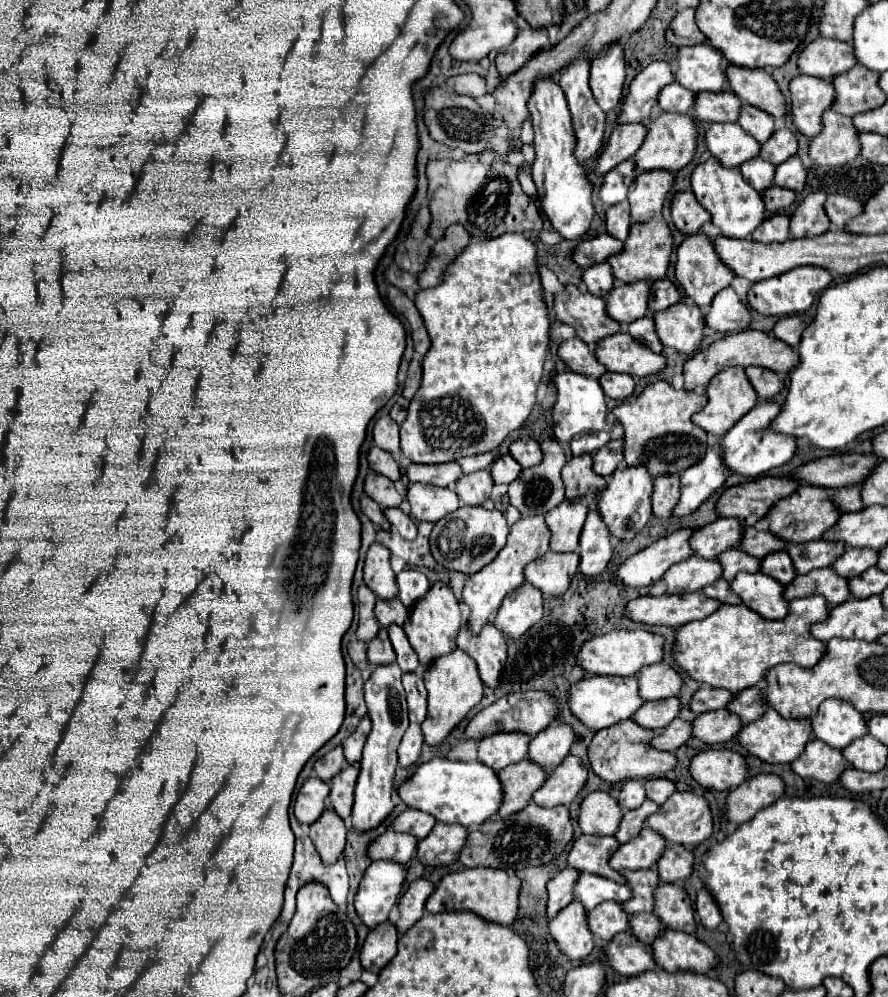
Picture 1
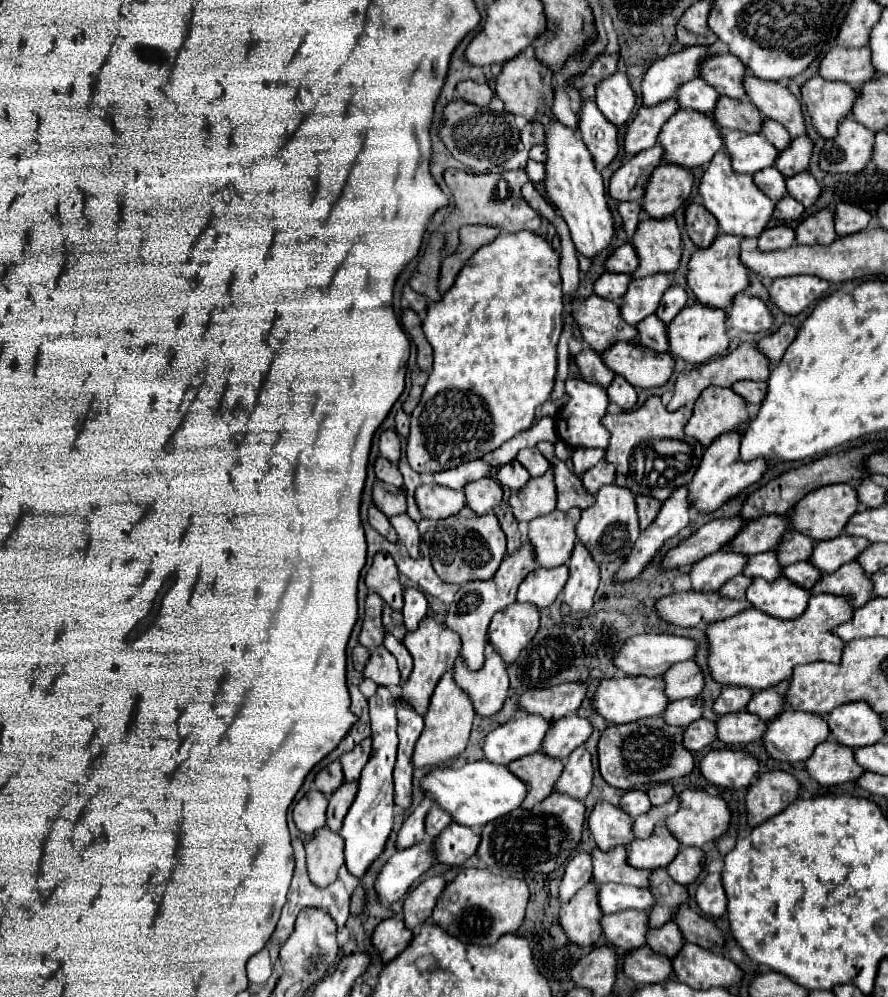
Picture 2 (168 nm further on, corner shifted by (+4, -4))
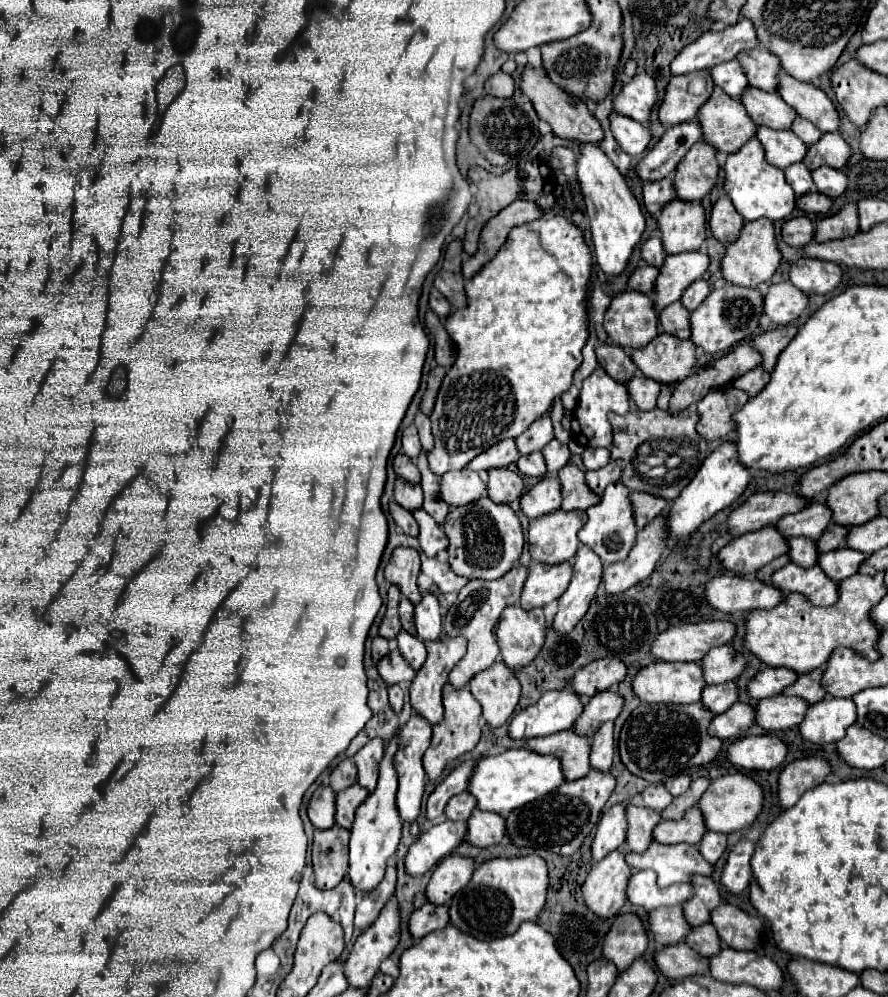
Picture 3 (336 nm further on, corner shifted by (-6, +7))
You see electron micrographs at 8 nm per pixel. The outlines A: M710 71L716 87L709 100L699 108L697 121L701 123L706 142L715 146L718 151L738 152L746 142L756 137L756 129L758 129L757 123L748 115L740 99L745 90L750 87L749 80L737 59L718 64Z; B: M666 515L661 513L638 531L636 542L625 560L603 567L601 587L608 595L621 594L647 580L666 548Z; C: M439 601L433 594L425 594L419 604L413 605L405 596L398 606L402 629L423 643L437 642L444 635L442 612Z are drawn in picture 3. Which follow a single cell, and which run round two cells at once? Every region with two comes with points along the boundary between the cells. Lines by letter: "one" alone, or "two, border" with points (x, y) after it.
A: two, border (716, 87), (721, 87), (733, 98), (739, 99)
B: one
C: two, border (415, 605), (413, 623), (418, 636)

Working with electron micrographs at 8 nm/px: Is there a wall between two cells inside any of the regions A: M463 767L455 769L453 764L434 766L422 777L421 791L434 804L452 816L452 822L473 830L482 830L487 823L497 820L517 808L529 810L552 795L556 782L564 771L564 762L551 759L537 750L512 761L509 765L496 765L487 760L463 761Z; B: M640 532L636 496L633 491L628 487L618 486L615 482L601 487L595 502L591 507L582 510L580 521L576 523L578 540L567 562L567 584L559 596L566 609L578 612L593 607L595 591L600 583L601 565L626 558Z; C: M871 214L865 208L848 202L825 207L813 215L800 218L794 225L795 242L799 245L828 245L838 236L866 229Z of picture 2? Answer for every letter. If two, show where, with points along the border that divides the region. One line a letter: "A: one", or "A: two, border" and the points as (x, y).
A: two, border (506, 765), (527, 787), (527, 792), (520, 802), (520, 807)
B: two, border (577, 541), (584, 545), (592, 558), (600, 565)
C: two, border (835, 207), (833, 209), (833, 227), (838, 235)

